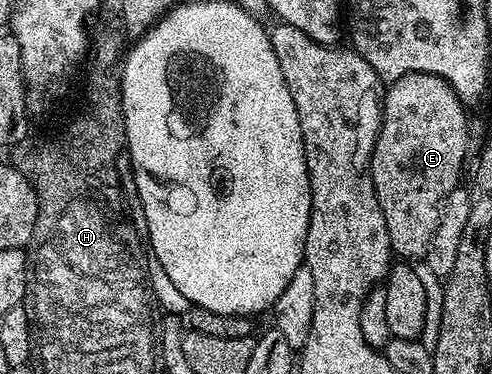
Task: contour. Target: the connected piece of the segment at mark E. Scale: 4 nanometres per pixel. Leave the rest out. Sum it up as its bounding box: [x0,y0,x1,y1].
[370,73,467,258]

